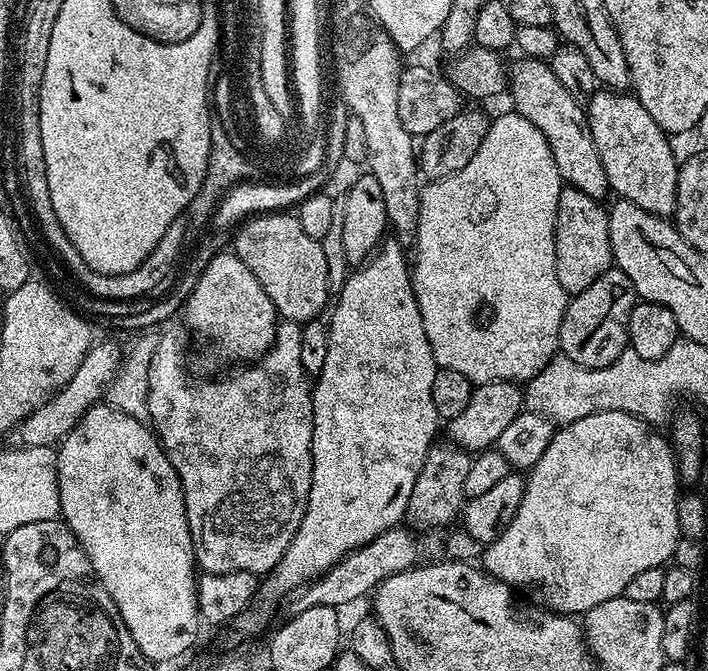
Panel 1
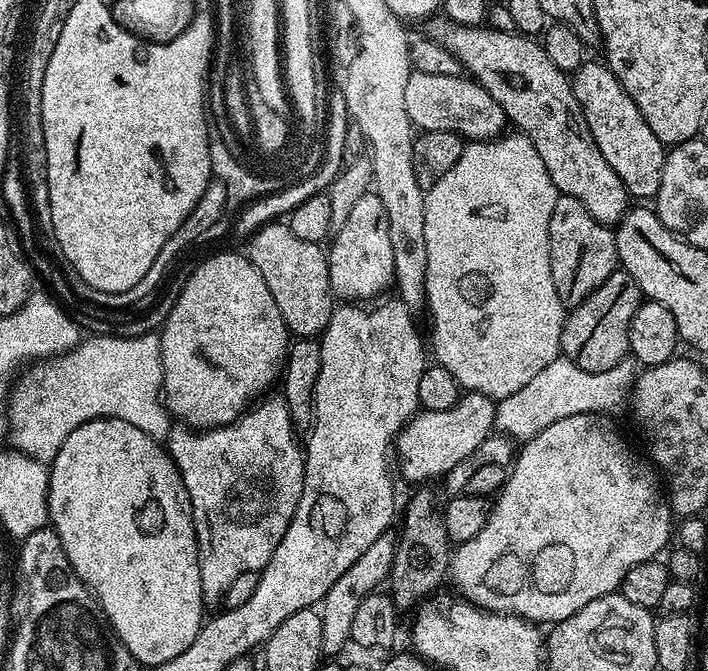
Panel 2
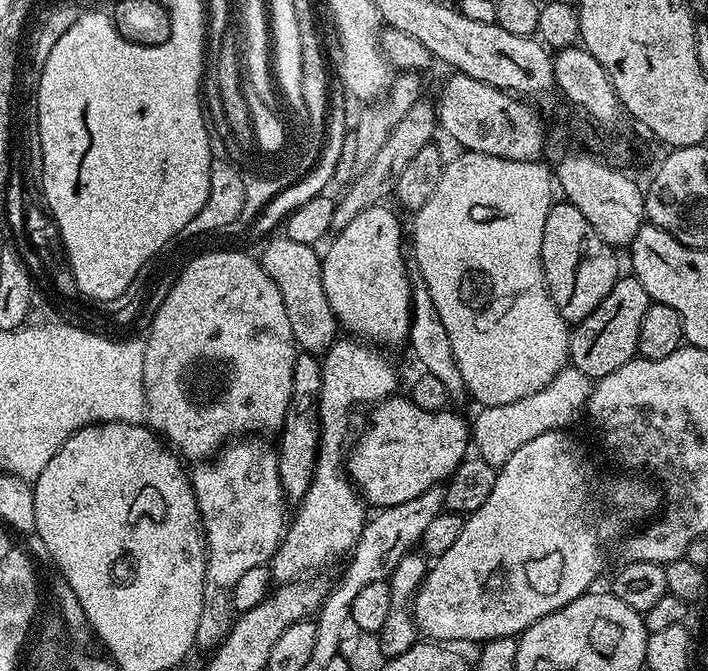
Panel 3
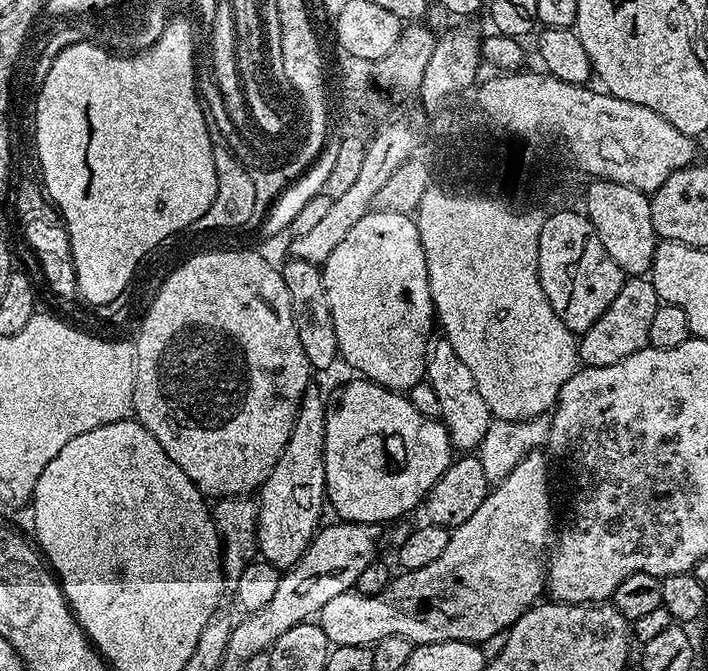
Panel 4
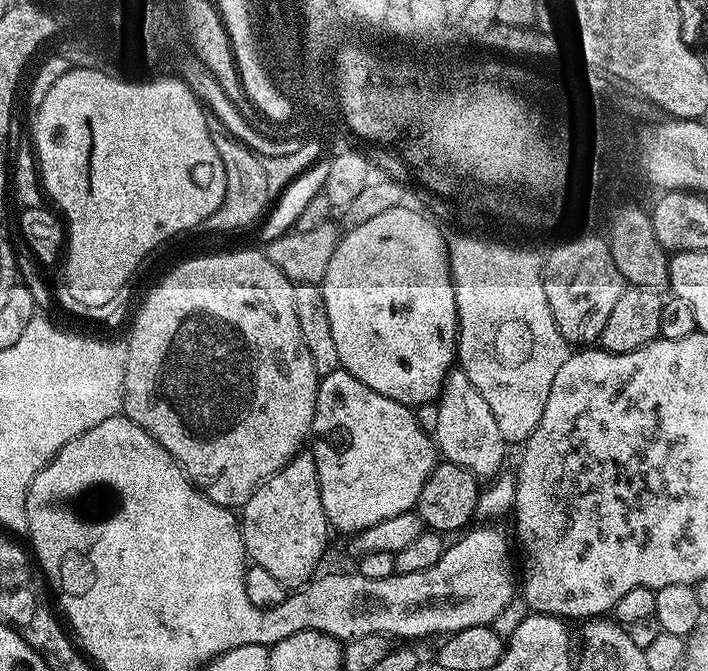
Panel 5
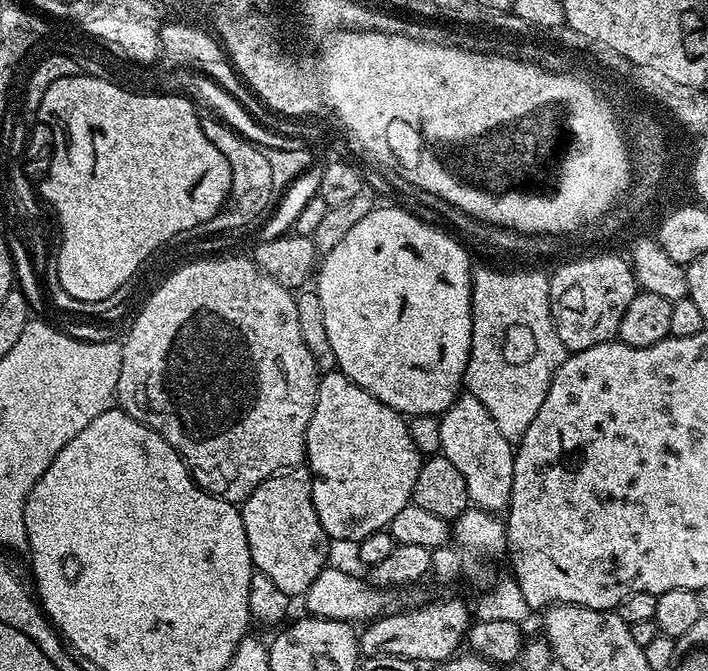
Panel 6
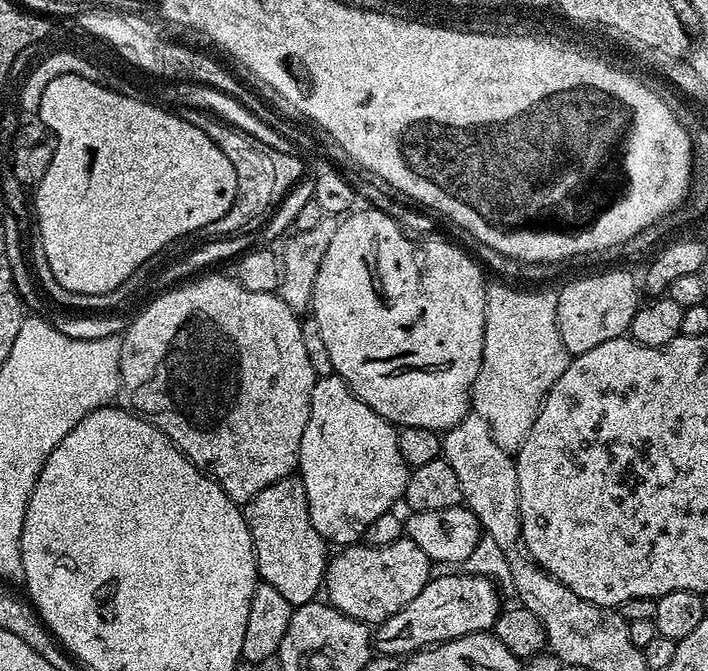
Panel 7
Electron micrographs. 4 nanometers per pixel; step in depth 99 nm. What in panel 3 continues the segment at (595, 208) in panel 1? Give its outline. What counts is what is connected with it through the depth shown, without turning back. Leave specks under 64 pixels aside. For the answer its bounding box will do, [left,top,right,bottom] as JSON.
[542,202,622,326]

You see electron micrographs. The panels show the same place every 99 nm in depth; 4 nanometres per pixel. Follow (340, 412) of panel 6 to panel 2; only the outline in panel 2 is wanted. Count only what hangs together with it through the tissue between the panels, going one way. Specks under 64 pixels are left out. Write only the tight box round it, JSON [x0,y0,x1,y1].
[394,391,497,482]

